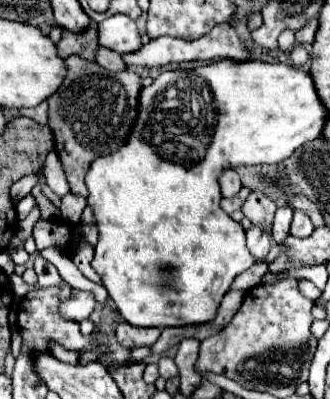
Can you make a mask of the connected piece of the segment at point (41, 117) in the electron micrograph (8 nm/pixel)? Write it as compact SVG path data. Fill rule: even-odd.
M46 101L42 105L34 107L34 109L20 109L20 113L26 115L26 117L30 117L30 119L34 119L40 125L48 123L48 105L46 105Z

